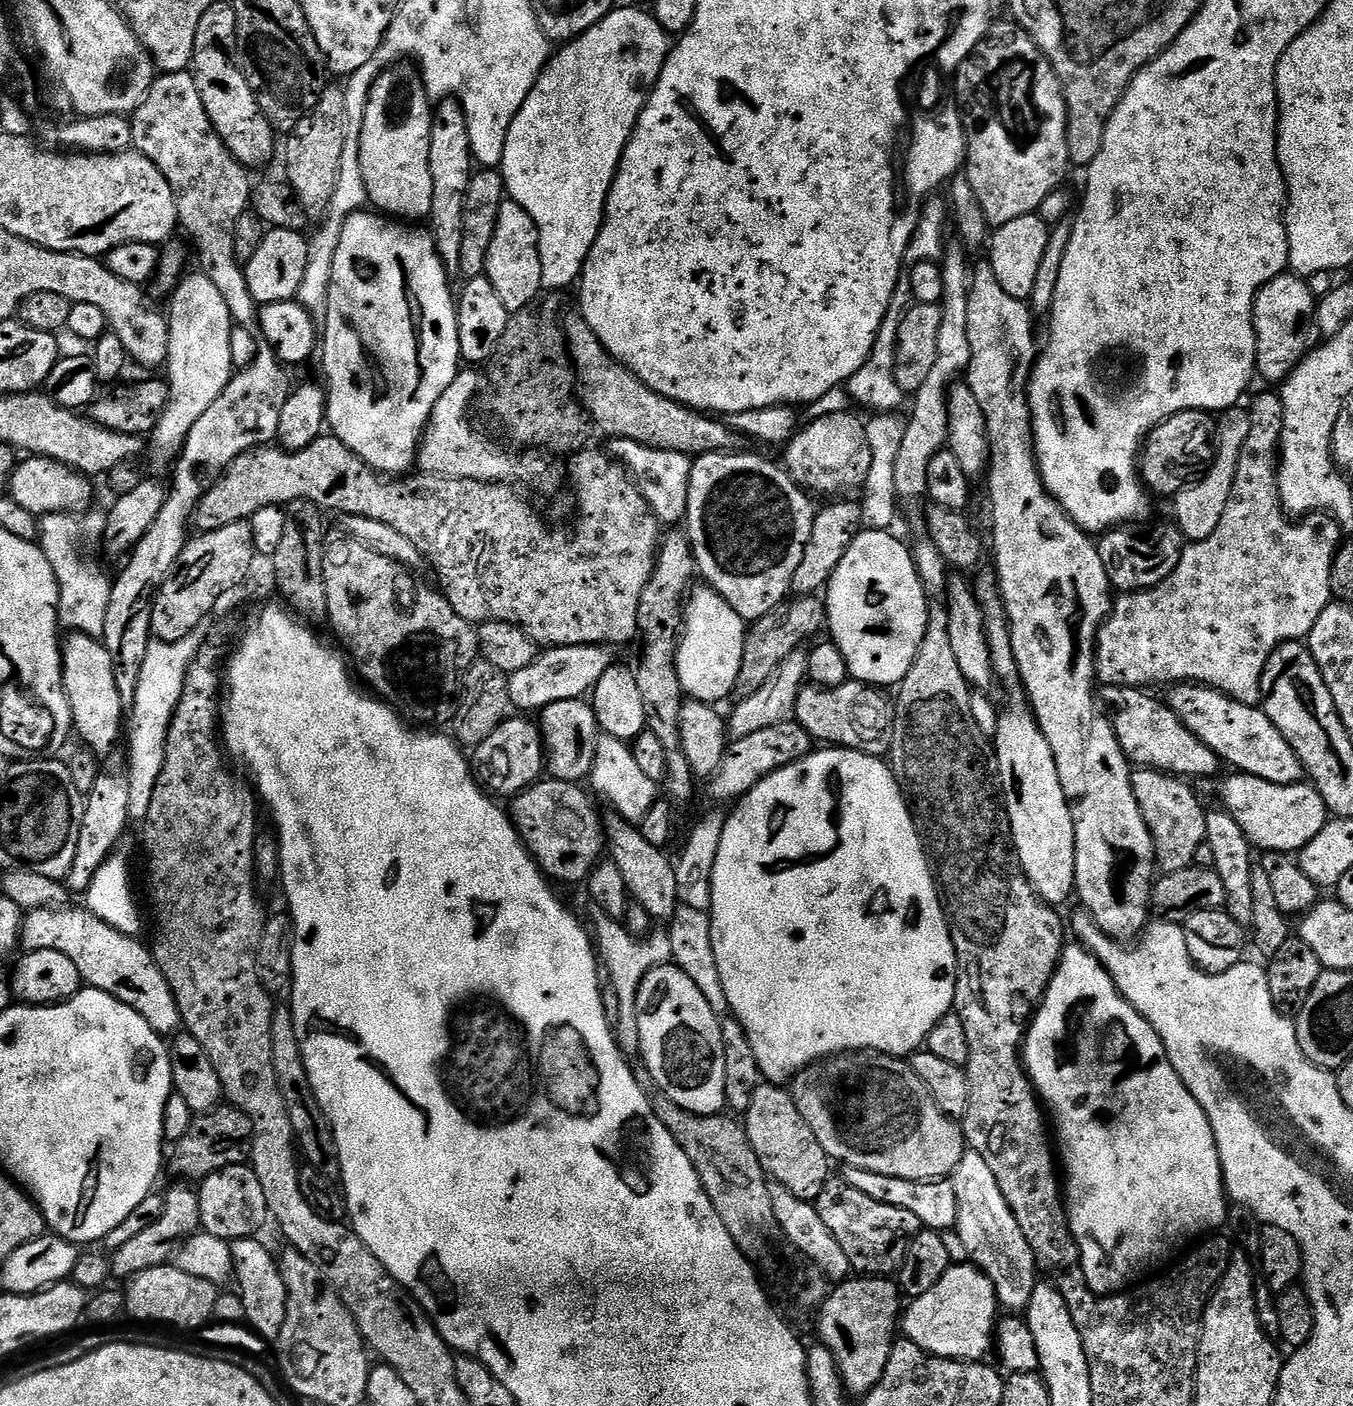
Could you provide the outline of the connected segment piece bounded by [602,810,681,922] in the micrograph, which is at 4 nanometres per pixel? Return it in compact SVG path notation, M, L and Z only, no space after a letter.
M616 811L603 813L602 823L606 837L606 852L618 866L618 871L626 877L629 897L640 903L652 916L653 921L668 922L681 905L678 898L678 878L673 857L658 846L650 846L646 838L642 838L639 827L635 823L624 820Z

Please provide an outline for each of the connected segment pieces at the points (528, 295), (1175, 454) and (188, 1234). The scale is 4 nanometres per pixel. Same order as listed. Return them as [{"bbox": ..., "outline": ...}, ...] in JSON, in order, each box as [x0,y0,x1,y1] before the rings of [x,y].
[{"bbox":[484,198,542,314],"outline":[[[505,198],[498,210],[498,226],[494,226],[494,238],[490,242],[490,254],[486,254],[484,275],[490,286],[498,293],[502,306],[509,314],[522,310],[532,299],[541,295],[542,258],[540,257],[540,235],[534,226],[534,218],[518,206],[511,198]]]},{"bbox":[1138,408,1218,497],"outline":[[[1198,408],[1179,412],[1166,418],[1148,435],[1138,457],[1138,471],[1141,481],[1151,493],[1175,497],[1176,493],[1184,489],[1184,485],[1193,484],[1208,471],[1216,457],[1218,423],[1217,417],[1208,412],[1211,411]]]},{"bbox":[111,1182,201,1282],"outline":[[[180,1182],[177,1188],[166,1192],[162,1218],[158,1218],[158,1222],[154,1222],[154,1226],[142,1230],[142,1234],[130,1238],[130,1242],[126,1242],[126,1246],[117,1248],[111,1253],[113,1277],[117,1281],[120,1279],[128,1282],[133,1276],[142,1274],[146,1270],[165,1267],[176,1252],[199,1231],[201,1231],[200,1193],[195,1187]]]}]

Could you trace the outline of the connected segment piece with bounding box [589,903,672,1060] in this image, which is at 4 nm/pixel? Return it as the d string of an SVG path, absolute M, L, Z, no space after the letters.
M597 904L589 905L590 918L594 924L594 942L598 951L598 958L604 969L607 981L611 990L616 992L619 999L619 1019L614 1026L614 1035L616 1045L619 1052L625 1059L634 1060L639 1057L641 1048L641 1038L638 1037L638 1016L637 1016L637 992L640 989L641 982L645 978L645 974L640 972L640 976L636 976L636 980L624 980L624 976L620 976L620 968L644 968L648 973L650 969L656 968L658 965L667 964L672 960L670 940L668 932L662 930L653 931L647 938L638 939L627 931L625 925L612 917Z

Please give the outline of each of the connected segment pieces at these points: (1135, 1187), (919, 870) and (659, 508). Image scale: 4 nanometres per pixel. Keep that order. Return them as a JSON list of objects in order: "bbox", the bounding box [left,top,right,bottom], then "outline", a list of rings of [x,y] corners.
[{"bbox":[1022,943,1230,1296],"outline":[[[1069,943],[1061,954],[1056,973],[1044,992],[1044,999],[1041,1000],[1028,1025],[1022,1045],[1022,1059],[1024,1068],[1032,1079],[1032,1087],[1035,1088],[1037,1097],[1050,1113],[1051,1123],[1052,1120],[1056,1123],[1054,1140],[1058,1145],[1058,1160],[1062,1165],[1062,1195],[1068,1214],[1068,1225],[1072,1228],[1072,1237],[1075,1238],[1076,1248],[1080,1252],[1078,1267],[1084,1274],[1084,1283],[1087,1284],[1088,1291],[1095,1292],[1098,1296],[1123,1293],[1131,1289],[1141,1278],[1147,1277],[1149,1275],[1147,1272],[1151,1268],[1158,1267],[1167,1256],[1174,1255],[1187,1240],[1215,1233],[1223,1229],[1220,1227],[1225,1227],[1230,1200],[1224,1191],[1224,1175],[1218,1158],[1214,1130],[1202,1106],[1198,1106],[1194,1094],[1190,1094],[1190,1090],[1186,1090],[1186,1086],[1178,1078],[1178,1070],[1174,1070],[1166,1054],[1166,1046],[1162,1038],[1158,1038],[1154,1026],[1150,1026],[1146,1018],[1142,1018],[1142,1014],[1138,1014],[1138,1010],[1134,1010],[1134,1006],[1126,1002],[1126,998],[1112,981],[1112,975],[1104,969],[1099,958],[1093,956],[1083,944]]]},{"bbox":[712,746,956,1085],"outline":[[[824,746],[798,762],[771,772],[741,796],[733,808],[736,809],[727,813],[723,823],[722,843],[718,846],[712,875],[713,950],[731,1015],[746,1030],[746,1038],[750,1038],[761,1077],[783,1085],[803,1068],[810,1067],[817,1060],[835,1056],[837,1052],[885,1052],[897,1058],[911,1057],[927,1041],[936,1023],[953,1011],[956,951],[944,905],[940,903],[936,877],[932,875],[932,865],[928,863],[928,854],[920,840],[920,831],[916,829],[912,809],[891,767],[878,756],[849,748]]]},{"bbox":[610,440,693,526],"outline":[[[633,440],[611,441],[610,452],[628,469],[629,476],[636,482],[636,487],[644,496],[644,501],[652,509],[657,520],[664,526],[676,526],[688,515],[688,495],[690,494],[690,470],[693,457],[674,450],[654,450],[642,446],[642,442]]]}]

